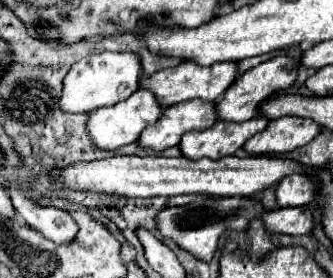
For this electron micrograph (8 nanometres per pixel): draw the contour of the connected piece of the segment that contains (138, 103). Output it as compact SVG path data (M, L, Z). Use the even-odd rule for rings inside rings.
M140 88L130 98L92 112L92 116L88 120L88 132L92 136L92 142L100 150L116 150L120 146L136 142L140 138L142 130L150 124L156 124L160 120L160 116L162 116L162 106L156 100L156 96L152 92L148 92L146 88Z

